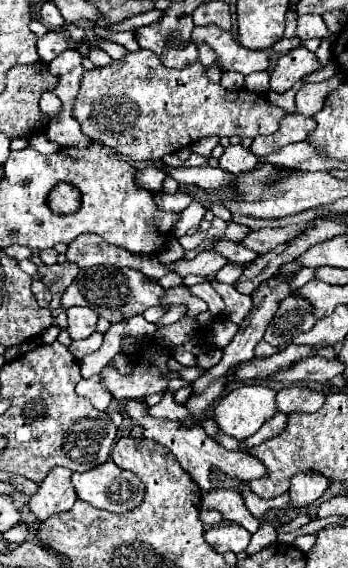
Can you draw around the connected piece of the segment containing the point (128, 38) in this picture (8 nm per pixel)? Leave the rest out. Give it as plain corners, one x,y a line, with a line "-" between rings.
92,23
92,26
94,26
94,31
96,32
96,34
98,34
98,36
105,37
124,46
129,52
140,49
140,46
134,38
133,31
116,33
100,28
96,23

